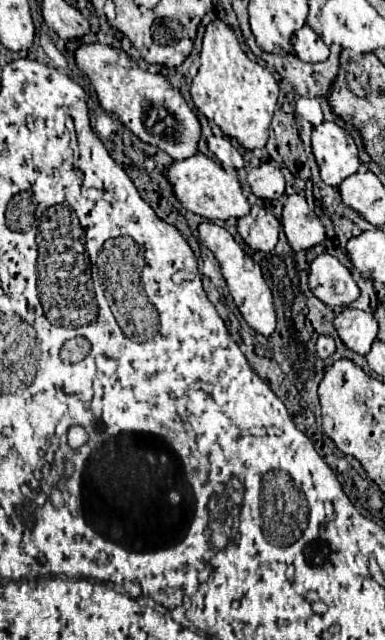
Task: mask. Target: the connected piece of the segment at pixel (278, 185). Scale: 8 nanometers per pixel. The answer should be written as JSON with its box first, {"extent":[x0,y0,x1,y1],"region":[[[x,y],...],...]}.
{"extent":[247,164,285,200],"region":[[[261,164],[259,168],[251,170],[247,184],[251,192],[263,200],[279,200],[285,194],[285,178],[273,164]]]}

